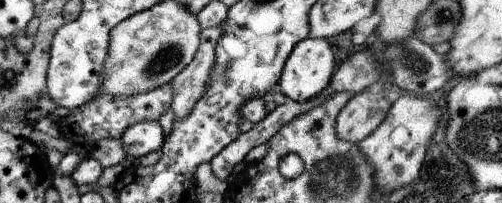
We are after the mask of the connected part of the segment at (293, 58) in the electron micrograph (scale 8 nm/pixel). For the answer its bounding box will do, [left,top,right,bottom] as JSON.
[279,38,336,102]

